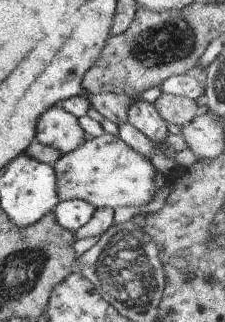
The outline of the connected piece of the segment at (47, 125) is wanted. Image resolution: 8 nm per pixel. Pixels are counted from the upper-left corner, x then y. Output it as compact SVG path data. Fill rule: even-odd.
M59 103L45 109L35 125L34 139L53 147L60 155L65 155L84 142L83 131L76 117L67 113Z

